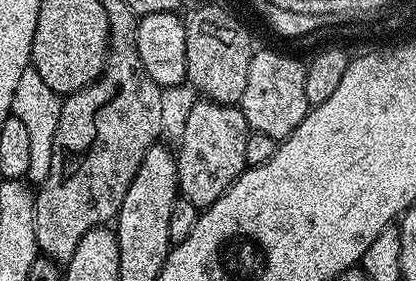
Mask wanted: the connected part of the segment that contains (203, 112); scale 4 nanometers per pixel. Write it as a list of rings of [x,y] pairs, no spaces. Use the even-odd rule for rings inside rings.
[[[197,98],[176,145],[178,148],[175,148],[180,195],[190,200],[199,210],[210,208],[245,171],[250,131],[247,118],[243,118],[240,107]]]

